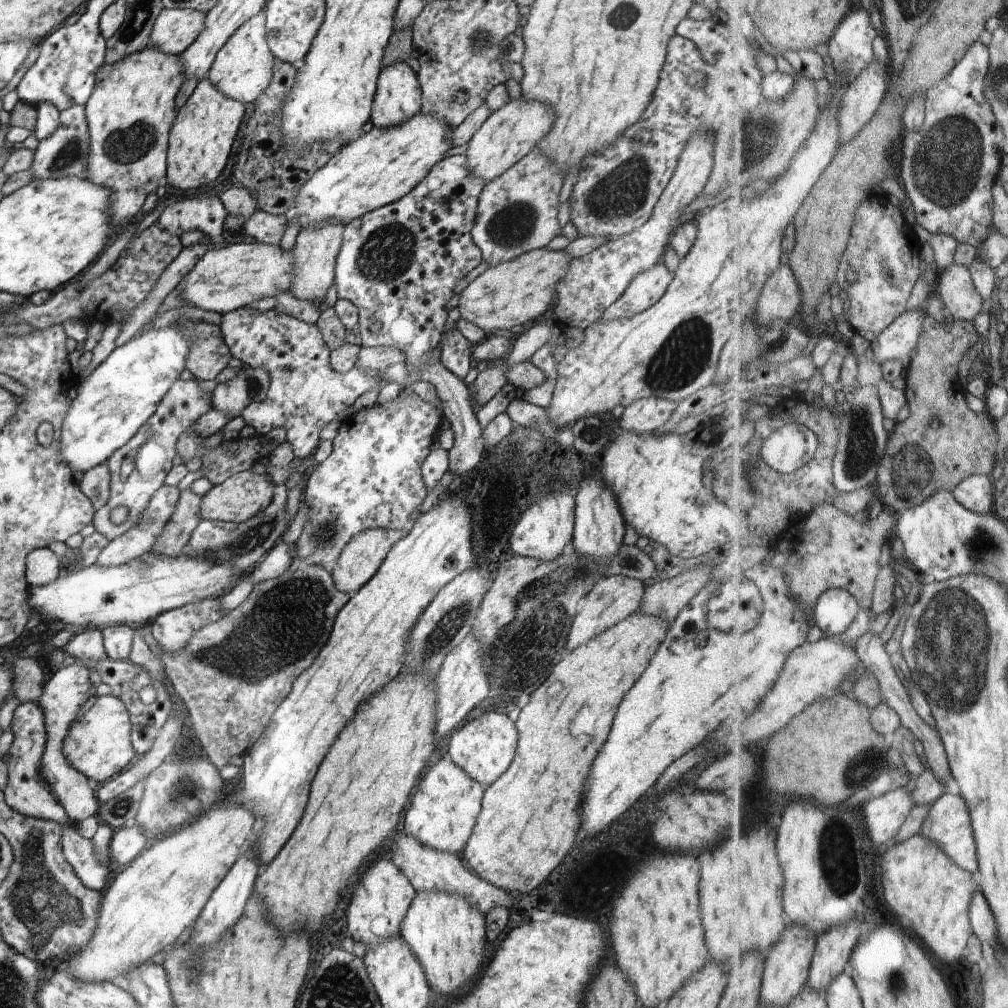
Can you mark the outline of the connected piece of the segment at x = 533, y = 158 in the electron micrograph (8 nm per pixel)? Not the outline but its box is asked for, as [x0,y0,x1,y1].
[471,147,564,266]

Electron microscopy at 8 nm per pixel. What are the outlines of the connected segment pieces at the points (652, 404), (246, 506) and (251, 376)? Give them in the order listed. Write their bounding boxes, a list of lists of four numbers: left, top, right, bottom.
[[619,397,683,434],[201,469,275,523],[211,367,269,419]]

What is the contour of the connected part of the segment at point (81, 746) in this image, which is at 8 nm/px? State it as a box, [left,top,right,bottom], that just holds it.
[61,695,137,784]

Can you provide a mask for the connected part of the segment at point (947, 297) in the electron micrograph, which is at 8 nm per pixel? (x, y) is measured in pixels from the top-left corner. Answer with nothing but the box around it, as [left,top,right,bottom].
[939,262,988,321]

